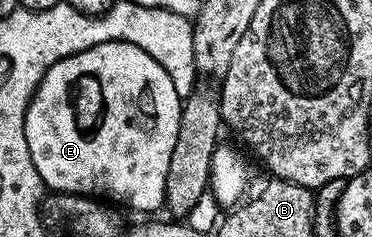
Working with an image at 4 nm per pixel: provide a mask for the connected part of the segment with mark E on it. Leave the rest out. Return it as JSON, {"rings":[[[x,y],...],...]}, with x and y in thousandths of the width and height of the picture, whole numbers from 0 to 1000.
{"rings":[[[285,177],[261,186],[228,219],[207,219],[183,245],[167,245],[142,287],[121,304],[105,346],[83,435],[73,447],[67,506],[67,591],[78,591],[78,658],[89,658],[89,692],[110,743],[118,789],[129,806],[161,819],[210,819],[215,827],[269,827],[312,835],[363,886],[438,886],[449,848],[444,751],[454,743],[454,675],[465,675],[465,608],[476,608],[476,540],[481,536],[481,473],[487,418],[476,371],[465,371],[465,338],[401,219],[368,203],[344,177]]]}

